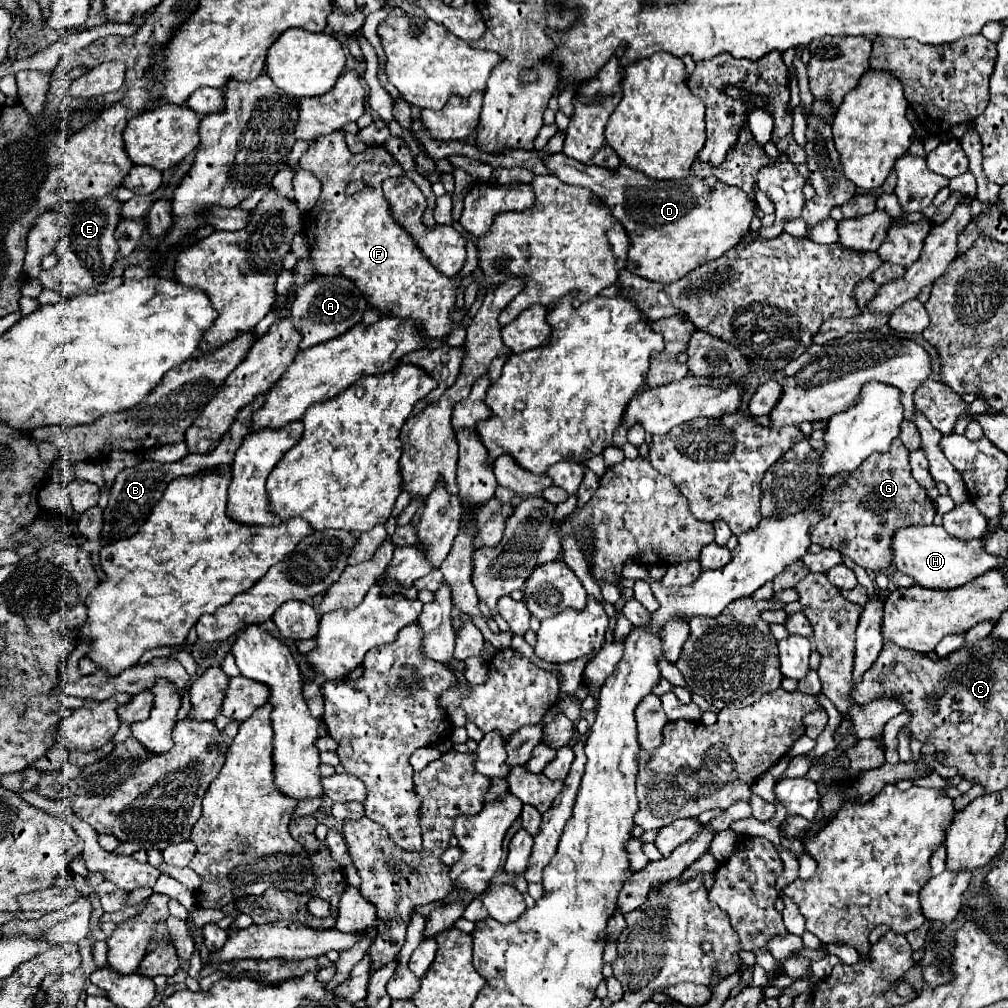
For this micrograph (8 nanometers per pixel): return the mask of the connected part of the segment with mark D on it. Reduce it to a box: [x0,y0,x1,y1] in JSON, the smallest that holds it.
[545,153,757,283]

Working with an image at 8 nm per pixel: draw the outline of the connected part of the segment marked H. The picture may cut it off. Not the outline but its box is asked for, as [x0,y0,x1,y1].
[891,525,1001,589]

